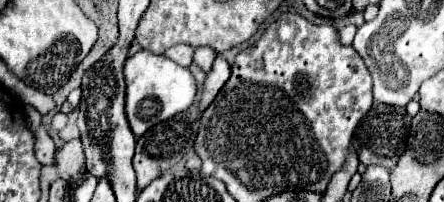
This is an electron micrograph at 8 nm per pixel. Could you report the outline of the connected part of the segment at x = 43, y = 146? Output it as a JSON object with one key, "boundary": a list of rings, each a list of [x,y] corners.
{"boundary":[[[41,127],[37,131],[35,139],[37,139],[35,141],[35,155],[37,155],[37,159],[45,161],[45,165],[53,165],[55,163],[55,151],[57,151],[57,147],[55,147],[53,139],[49,137],[49,133],[45,131],[45,127]]]}

